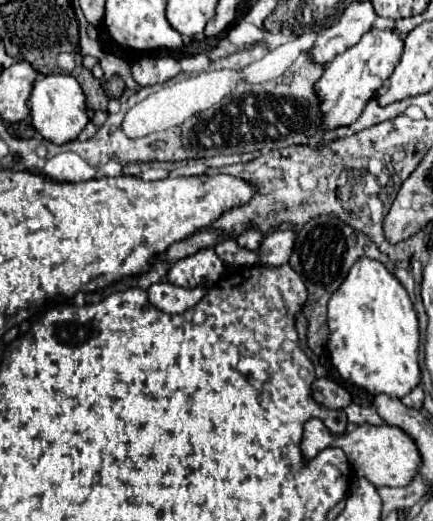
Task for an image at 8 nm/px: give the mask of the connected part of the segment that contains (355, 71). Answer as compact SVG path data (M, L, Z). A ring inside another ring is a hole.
M373 27L361 37L357 45L349 47L345 53L337 55L331 63L327 63L321 79L315 85L315 91L321 97L323 129L351 125L363 111L365 103L389 79L401 55L403 55L403 39L399 37L399 31L393 27L387 27L387 29Z

